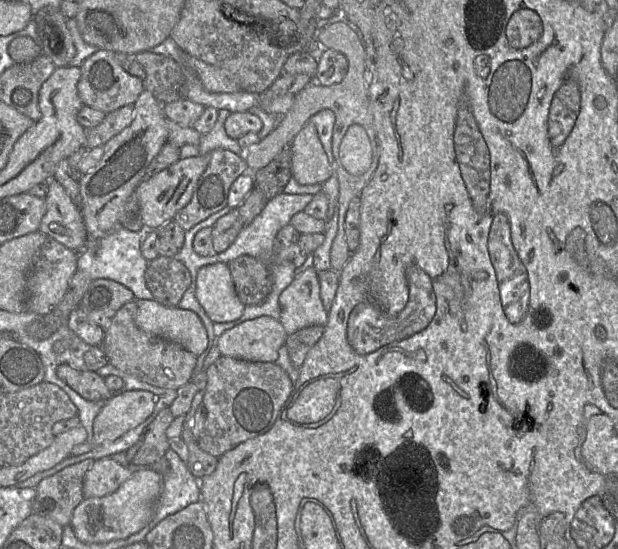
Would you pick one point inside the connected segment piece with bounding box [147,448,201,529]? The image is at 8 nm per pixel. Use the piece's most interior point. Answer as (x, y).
(180, 488)

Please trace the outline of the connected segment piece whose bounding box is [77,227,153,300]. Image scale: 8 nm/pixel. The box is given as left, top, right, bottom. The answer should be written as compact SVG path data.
M118 227L99 238L89 238L87 246L78 255L77 270L86 272L92 280L104 278L124 285L133 292L134 300L152 300L153 295L145 282L145 271L149 261L141 253L142 237L141 232Z

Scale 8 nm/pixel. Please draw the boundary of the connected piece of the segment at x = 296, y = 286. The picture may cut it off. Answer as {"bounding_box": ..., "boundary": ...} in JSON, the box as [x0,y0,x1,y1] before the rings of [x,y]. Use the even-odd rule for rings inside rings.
{"bounding_box":[279,267,328,335],"boundary":[[[314,267],[297,275],[279,297],[280,318],[287,335],[310,326],[325,326],[328,311],[320,296],[318,272]]]}

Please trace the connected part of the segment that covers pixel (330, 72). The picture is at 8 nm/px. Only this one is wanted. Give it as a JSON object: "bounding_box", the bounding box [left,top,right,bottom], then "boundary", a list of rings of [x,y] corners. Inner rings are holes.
{"bounding_box":[312,49,348,86],"boundary":[[[320,49],[317,51],[317,69],[312,81],[331,86],[340,83],[348,70],[348,60],[335,50]]]}

